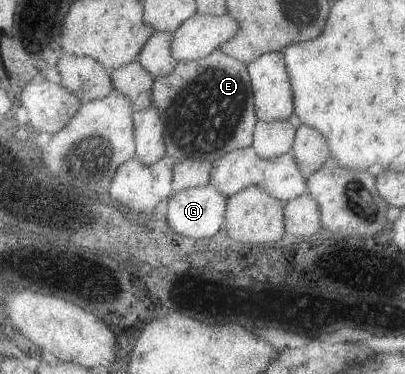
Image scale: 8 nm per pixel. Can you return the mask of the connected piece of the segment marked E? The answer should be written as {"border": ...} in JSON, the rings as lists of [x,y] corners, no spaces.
{"border":[[[220,48],[206,58],[193,60],[189,63],[178,62],[173,75],[156,78],[153,86],[153,106],[161,112],[162,119],[166,123],[167,155],[172,155],[175,161],[176,159],[178,161],[184,161],[184,159],[216,161],[234,149],[253,146],[254,139],[252,137],[254,137],[254,129],[258,125],[259,117],[256,111],[249,64],[228,56]]]}

